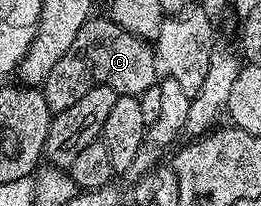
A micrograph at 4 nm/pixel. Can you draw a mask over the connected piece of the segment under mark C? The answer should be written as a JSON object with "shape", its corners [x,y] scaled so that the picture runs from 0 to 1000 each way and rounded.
{"shape":[[[352,83],[310,121],[310,160],[295,160],[280,218],[264,218],[249,277],[188,335],[188,374],[165,383],[157,437],[195,544],[222,549],[310,490],[360,422],[433,432],[444,466],[552,461],[598,417],[594,335],[602,345],[598,233],[567,194],[464,141],[464,121],[418,83]]]}

